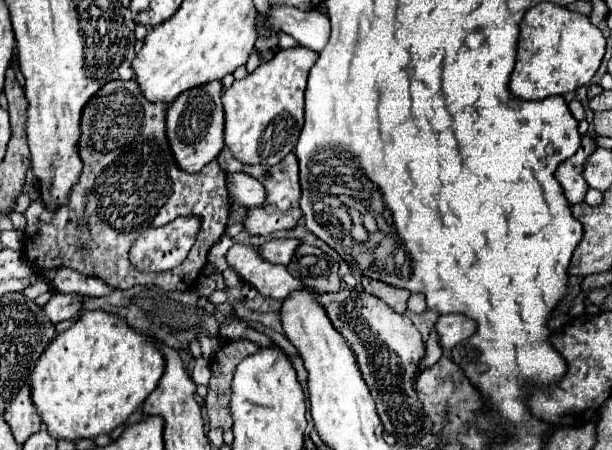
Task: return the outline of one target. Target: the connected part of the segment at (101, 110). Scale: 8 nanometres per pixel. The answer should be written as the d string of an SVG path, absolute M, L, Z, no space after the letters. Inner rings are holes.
M134 79L110 81L94 97L90 97L86 107L82 109L78 153L84 167L80 179L70 193L70 201L60 205L58 209L48 211L42 203L42 197L38 197L22 213L26 219L26 257L28 263L38 271L56 271L60 267L70 267L86 277L98 277L114 289L130 289L134 285L156 285L168 291L188 289L194 287L196 277L204 269L210 247L226 231L230 209L226 173L220 169L218 161L210 161L198 173L182 171L170 151L166 137L168 105L162 101L150 103L136 83L138 81ZM72 201L82 203L78 217L82 219L88 233L80 231L80 237L72 241L76 241L76 247L84 253L56 253L56 217L58 229L68 229L68 223L62 225L62 219L66 217L66 221L70 221ZM176 217L198 217L202 221L194 249L188 253L182 265L170 271L138 271L128 259L132 243L146 231L146 227L162 227Z

